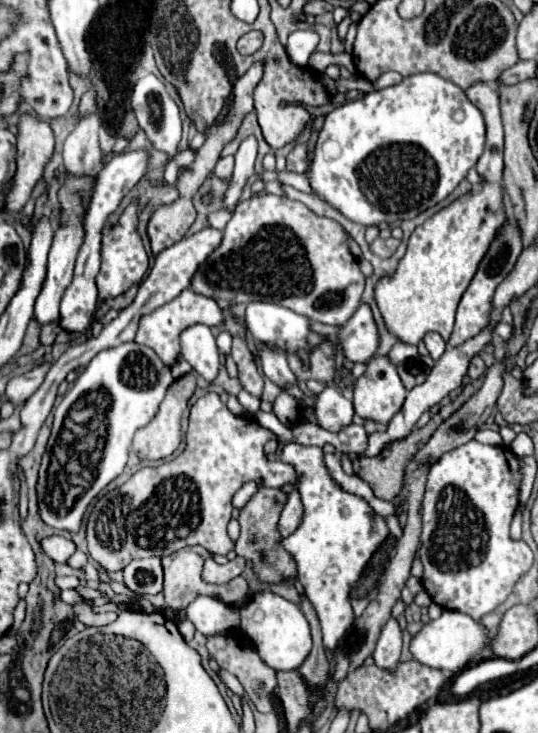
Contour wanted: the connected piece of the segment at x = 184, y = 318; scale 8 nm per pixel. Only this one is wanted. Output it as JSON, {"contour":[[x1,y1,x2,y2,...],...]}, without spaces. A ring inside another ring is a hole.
{"contour":[[188,288,178,298,174,298,172,302,156,308,152,314,148,314,140,320,140,326,138,326,138,332,136,332,136,342,150,346,162,358,162,362,166,366,172,366,174,360,178,358,178,334,184,328,194,326,194,324,202,324,202,322,208,328,222,326,224,324,224,312,214,300,210,300,208,296,202,296,202,294,194,292,192,288]]}

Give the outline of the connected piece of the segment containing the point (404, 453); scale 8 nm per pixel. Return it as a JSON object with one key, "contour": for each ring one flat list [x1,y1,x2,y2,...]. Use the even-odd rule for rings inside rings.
{"contour":[[472,384,464,386,464,390,460,392,460,396,458,396,456,400,452,400,448,406,440,408,440,412,434,414,432,420,430,420,424,428,414,430,410,436,406,436,406,440,398,440,398,444,390,444,390,448,386,448,386,452,382,452,382,456,376,456,376,458,358,456,358,458,354,458,354,460,352,460,354,472,372,488,372,492,374,492,378,498,382,498,382,500,394,500,394,498,398,496,398,492,402,490,402,486,404,486,404,470,406,470,406,466,410,464,410,458,418,452,418,448,422,448,422,446,428,442,428,438,434,434,434,430,436,430,450,414,454,414,474,392,476,392,476,390,474,390]]}

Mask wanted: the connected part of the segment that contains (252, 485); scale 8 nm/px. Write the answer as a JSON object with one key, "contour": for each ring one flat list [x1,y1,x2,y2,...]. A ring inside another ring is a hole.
{"contour":[[246,482,236,494,234,494,234,498,232,498,232,506,234,508,244,508,246,504,248,504,248,500,256,494,256,490,258,490,258,484,256,482]]}

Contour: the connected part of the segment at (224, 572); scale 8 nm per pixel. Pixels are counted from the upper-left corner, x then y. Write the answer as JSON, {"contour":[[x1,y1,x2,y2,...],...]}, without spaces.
{"contour":[[236,556,234,560,226,562,226,564,216,564,212,558,208,558,204,564,202,578,212,584,224,584,224,582,230,582,232,578,240,576,244,566,246,566,246,560,240,556]]}

